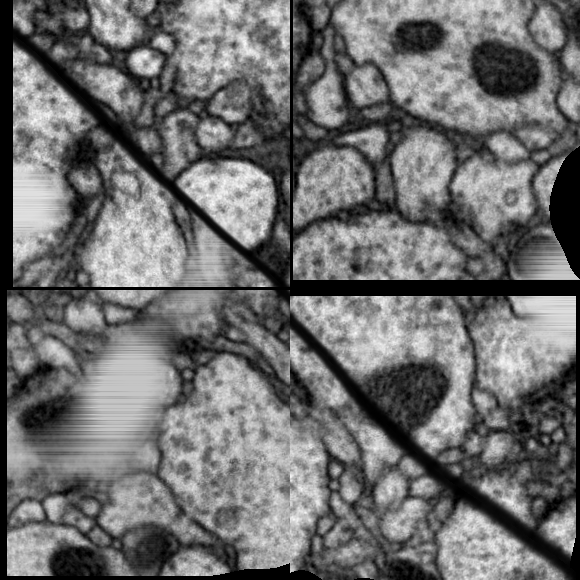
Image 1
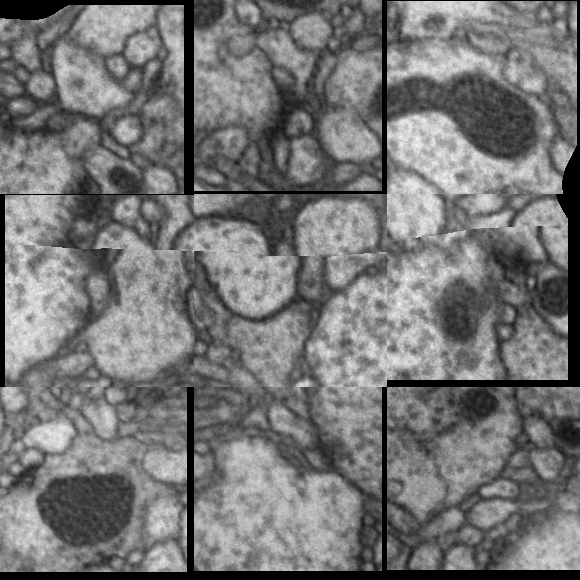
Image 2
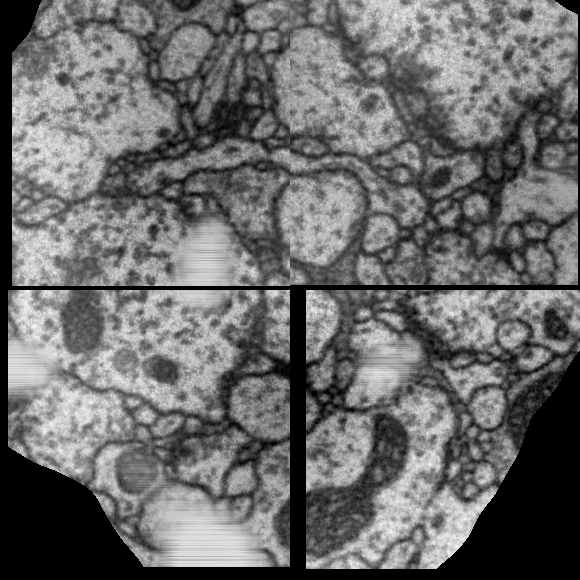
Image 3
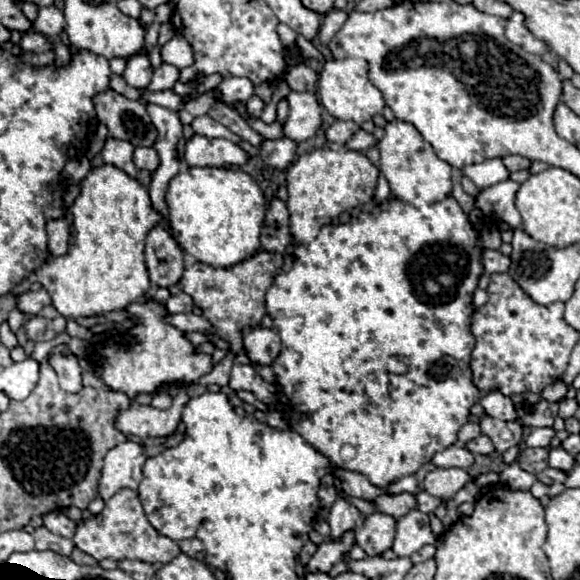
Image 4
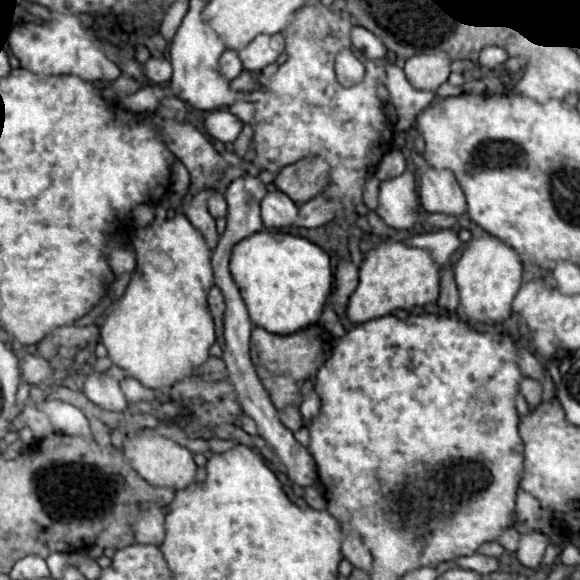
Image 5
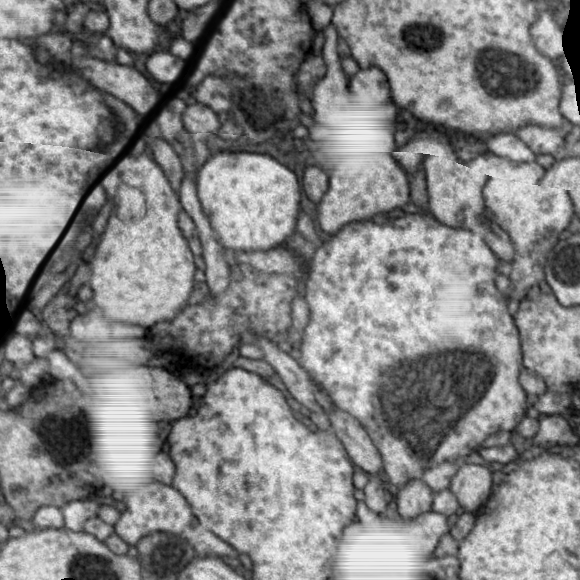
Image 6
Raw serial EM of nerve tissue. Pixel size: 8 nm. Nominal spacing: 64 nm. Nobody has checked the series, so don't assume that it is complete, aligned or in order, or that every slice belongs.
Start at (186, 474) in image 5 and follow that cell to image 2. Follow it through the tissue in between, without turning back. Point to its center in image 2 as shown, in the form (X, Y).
(177, 467)

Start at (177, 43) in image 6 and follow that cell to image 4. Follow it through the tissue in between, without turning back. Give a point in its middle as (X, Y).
(178, 52)

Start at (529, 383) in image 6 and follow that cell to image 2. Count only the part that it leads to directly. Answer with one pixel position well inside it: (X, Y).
(540, 433)

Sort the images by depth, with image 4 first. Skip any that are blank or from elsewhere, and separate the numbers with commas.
4, 2, 3, 5, 1, 6

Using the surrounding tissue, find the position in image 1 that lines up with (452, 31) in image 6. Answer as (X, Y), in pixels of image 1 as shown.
(450, 28)

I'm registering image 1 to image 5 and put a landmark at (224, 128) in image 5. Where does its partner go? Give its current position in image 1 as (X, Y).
(148, 65)

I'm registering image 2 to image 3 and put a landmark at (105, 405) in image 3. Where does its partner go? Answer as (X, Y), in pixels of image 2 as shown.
(517, 353)

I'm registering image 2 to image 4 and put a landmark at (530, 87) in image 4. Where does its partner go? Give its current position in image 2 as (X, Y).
(528, 126)

